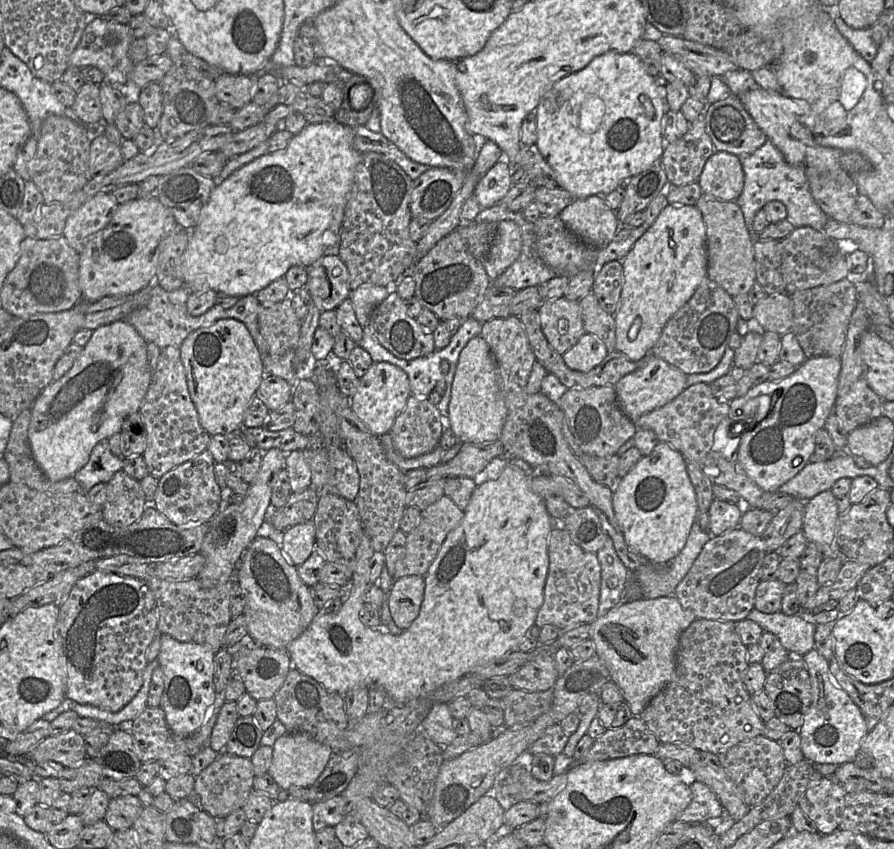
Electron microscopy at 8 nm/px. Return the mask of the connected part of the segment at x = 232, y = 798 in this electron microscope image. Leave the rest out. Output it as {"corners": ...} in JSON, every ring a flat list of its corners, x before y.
{"corners":[[220,752,216,760,195,777,194,793,199,797,200,807,206,813,213,818,221,817,237,809,242,809,253,789,254,778,255,775,253,773,251,759]]}

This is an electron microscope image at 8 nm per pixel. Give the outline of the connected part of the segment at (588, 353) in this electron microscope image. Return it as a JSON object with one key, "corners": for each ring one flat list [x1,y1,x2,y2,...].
{"corners":[[586,332,563,354,563,360,571,370,588,372,597,367,607,355,605,344,596,336]]}

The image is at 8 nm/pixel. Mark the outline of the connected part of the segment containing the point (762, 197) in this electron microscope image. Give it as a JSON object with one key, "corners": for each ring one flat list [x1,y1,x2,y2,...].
{"corners":[[768,140,753,153,739,157,744,172,744,187,735,202,741,208,745,224,754,240,758,234,753,231,754,217,773,200,778,200,786,206,786,219,794,227,809,226,817,231,823,231,829,217,814,200,803,166,788,164,783,154]]}

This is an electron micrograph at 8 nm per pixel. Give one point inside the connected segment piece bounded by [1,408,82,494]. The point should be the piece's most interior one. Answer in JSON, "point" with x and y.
{"point":[23,468]}

